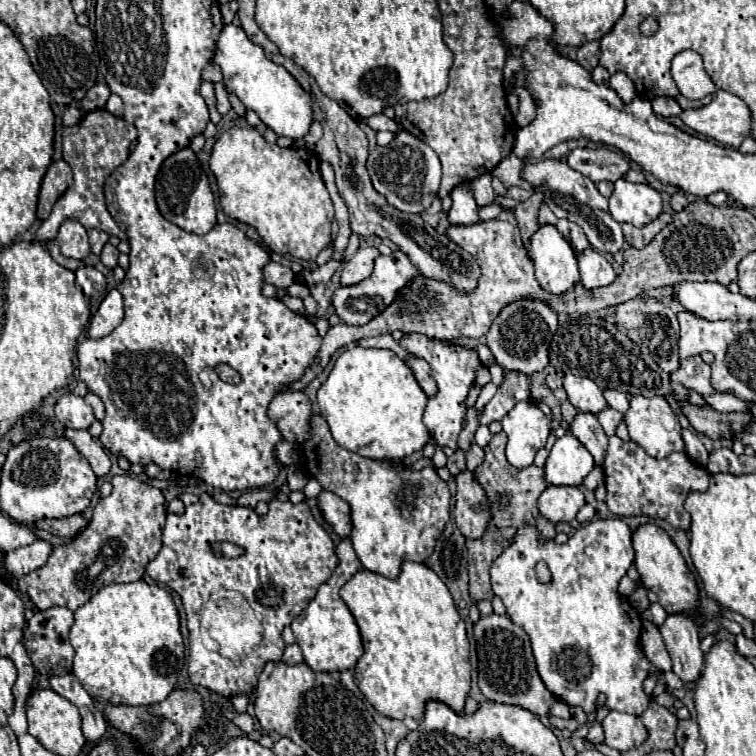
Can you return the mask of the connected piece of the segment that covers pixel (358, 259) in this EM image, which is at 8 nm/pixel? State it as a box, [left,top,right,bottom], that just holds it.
[341,245,379,285]

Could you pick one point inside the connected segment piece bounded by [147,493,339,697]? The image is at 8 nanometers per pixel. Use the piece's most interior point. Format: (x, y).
(287, 555)

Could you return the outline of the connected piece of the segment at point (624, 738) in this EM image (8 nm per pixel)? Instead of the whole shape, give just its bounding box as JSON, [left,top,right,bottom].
[601,711,647,751]

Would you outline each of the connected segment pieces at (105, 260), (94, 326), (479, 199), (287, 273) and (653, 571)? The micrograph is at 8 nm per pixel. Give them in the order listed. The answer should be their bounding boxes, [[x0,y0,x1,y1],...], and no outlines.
[[99,243,119,269],[87,289,123,339],[472,173,495,207],[263,263,297,287],[631,525,703,623]]

